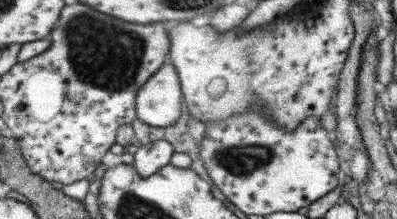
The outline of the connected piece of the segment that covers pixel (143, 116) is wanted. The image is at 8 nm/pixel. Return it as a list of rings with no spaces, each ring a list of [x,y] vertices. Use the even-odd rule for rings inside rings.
[[[165,62],[136,94],[138,120],[157,128],[177,124],[182,116],[182,95],[176,67],[171,62]]]

